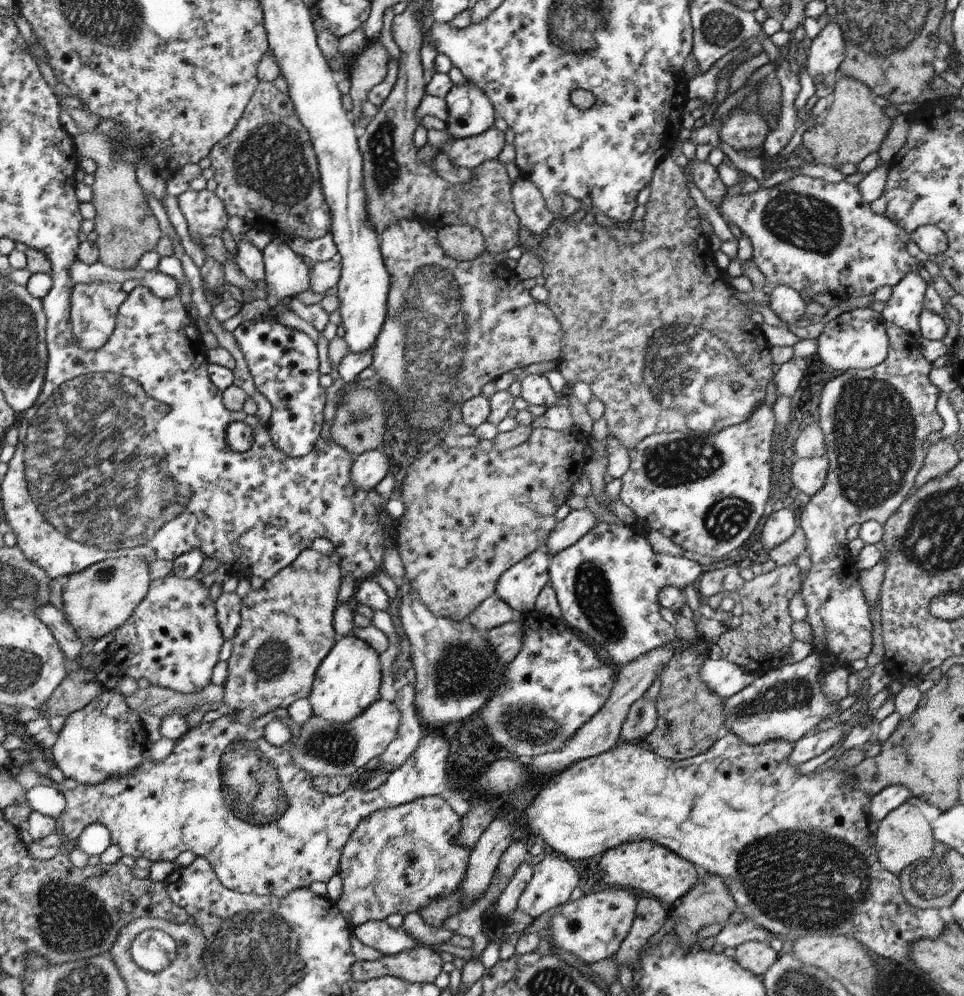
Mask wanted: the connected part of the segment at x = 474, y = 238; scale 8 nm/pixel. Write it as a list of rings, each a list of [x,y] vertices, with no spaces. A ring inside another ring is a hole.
[[[470,225],[438,226],[437,241],[444,252],[457,261],[471,261],[486,250],[483,234]]]

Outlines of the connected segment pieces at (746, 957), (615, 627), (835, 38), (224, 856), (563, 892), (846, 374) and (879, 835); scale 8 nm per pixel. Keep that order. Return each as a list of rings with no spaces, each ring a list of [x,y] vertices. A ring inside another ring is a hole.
[[[750,941],[736,947],[734,958],[742,968],[762,977],[774,964],[778,953],[770,947],[768,942]]]
[[[599,522],[576,544],[565,548],[551,558],[549,583],[557,594],[562,620],[580,636],[590,641],[598,654],[614,668],[637,659],[641,654],[664,646],[676,638],[675,626],[660,615],[659,590],[667,586],[685,588],[704,573],[700,563],[685,557],[656,553],[644,536],[634,533],[627,525]]]
[[[833,20],[822,26],[821,32],[812,39],[810,54],[805,65],[814,80],[818,98],[832,94],[839,79],[839,68],[846,56],[846,40],[842,29]]]
[[[277,708],[274,712],[247,725],[226,715],[209,723],[198,723],[175,742],[172,752],[164,760],[144,759],[144,762],[135,768],[133,774],[112,777],[97,785],[74,785],[65,782],[66,789],[63,793],[65,809],[57,818],[58,832],[65,841],[76,840],[87,826],[100,823],[111,832],[111,844],[118,846],[123,855],[134,856],[135,859],[148,858],[150,862],[154,863],[156,861],[174,862],[184,851],[192,851],[197,857],[209,860],[219,879],[229,889],[241,893],[254,893],[258,896],[283,897],[296,889],[309,887],[312,882],[327,883],[334,874],[337,874],[347,840],[354,834],[360,822],[367,816],[375,814],[377,810],[397,807],[412,802],[414,799],[432,795],[444,797],[460,818],[466,816],[471,809],[467,797],[456,792],[456,789],[449,784],[446,774],[446,758],[450,754],[450,744],[442,735],[430,733],[423,736],[406,762],[397,769],[390,770],[387,781],[378,788],[364,792],[361,786],[356,785],[348,787],[342,794],[327,795],[312,784],[313,776],[311,774],[295,765],[289,751],[290,743],[274,746],[266,740],[264,729],[274,718],[279,718],[286,723],[288,728],[294,731],[294,734],[299,733],[301,724],[295,723],[289,718],[287,709]],[[236,742],[254,744],[254,750],[259,748],[264,752],[264,754],[260,754],[260,760],[268,758],[270,762],[278,764],[278,780],[281,780],[284,796],[288,798],[288,810],[282,814],[280,822],[262,824],[262,826],[248,824],[226,808],[224,796],[222,796],[220,762],[222,762],[222,754],[226,752],[228,744],[236,744]]]
[[[551,851],[533,869],[532,878],[520,895],[517,908],[536,919],[546,910],[564,904],[578,886],[580,877],[574,864]]]
[[[885,321],[885,327],[887,335],[889,336],[889,351],[884,359],[879,365],[874,368],[869,369],[855,369],[844,371],[839,373],[838,376],[829,380],[820,389],[822,396],[820,396],[820,426],[822,432],[824,433],[826,448],[827,448],[827,458],[829,460],[828,474],[824,483],[824,486],[810,497],[810,501],[804,506],[804,511],[800,514],[800,525],[804,534],[807,538],[807,552],[812,561],[812,567],[806,576],[804,576],[804,581],[802,581],[801,591],[803,598],[805,600],[806,606],[808,606],[806,621],[810,623],[813,630],[813,648],[814,652],[818,654],[823,663],[837,666],[841,665],[844,658],[850,657],[855,659],[867,658],[870,651],[877,645],[873,640],[873,622],[871,621],[871,606],[868,604],[867,598],[864,594],[864,589],[860,587],[859,584],[859,571],[857,570],[853,557],[849,554],[847,548],[846,530],[852,526],[852,524],[862,524],[868,521],[879,522],[882,526],[883,524],[896,512],[899,510],[900,505],[907,499],[908,496],[915,489],[915,478],[923,467],[925,461],[925,453],[922,449],[922,444],[926,437],[932,432],[938,432],[942,430],[943,422],[940,415],[936,411],[936,401],[939,397],[939,388],[930,382],[929,372],[933,367],[931,362],[928,361],[920,353],[920,345],[910,333],[907,333],[903,328],[900,328],[897,324],[890,321]]]
[[[909,803],[901,804],[889,812],[878,823],[876,829],[875,845],[879,863],[895,875],[900,874],[904,868],[916,861],[932,858],[935,855],[935,844],[931,824],[917,806]]]

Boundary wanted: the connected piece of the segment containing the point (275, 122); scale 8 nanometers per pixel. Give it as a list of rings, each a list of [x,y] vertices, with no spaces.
[[[272,81],[259,83],[235,130],[215,144],[209,157],[217,182],[215,193],[223,200],[230,216],[239,216],[252,229],[268,231],[274,240],[287,244],[296,238],[313,241],[331,232],[334,221],[323,195],[319,161],[311,135],[299,119],[291,97],[282,93]]]

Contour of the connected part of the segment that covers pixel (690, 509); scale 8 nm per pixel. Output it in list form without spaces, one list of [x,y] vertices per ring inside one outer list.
[[[764,402],[755,407],[745,421],[736,425],[730,425],[728,428],[720,429],[720,432],[687,435],[680,430],[672,431],[671,433],[664,431],[647,436],[633,449],[629,450],[631,463],[629,469],[620,478],[623,483],[619,498],[628,508],[633,510],[636,518],[644,520],[644,524],[648,528],[653,528],[664,534],[664,536],[668,536],[680,548],[691,550],[692,552],[696,552],[696,554],[702,554],[702,556],[712,556],[712,558],[717,560],[723,558],[733,550],[736,550],[736,548],[740,548],[754,534],[754,530],[756,530],[756,526],[758,526],[758,522],[760,522],[760,518],[762,518],[764,510],[766,510],[764,506],[766,506],[766,502],[771,495],[771,475],[773,474],[771,448],[775,426],[776,419],[773,413],[773,406],[768,406]]]

